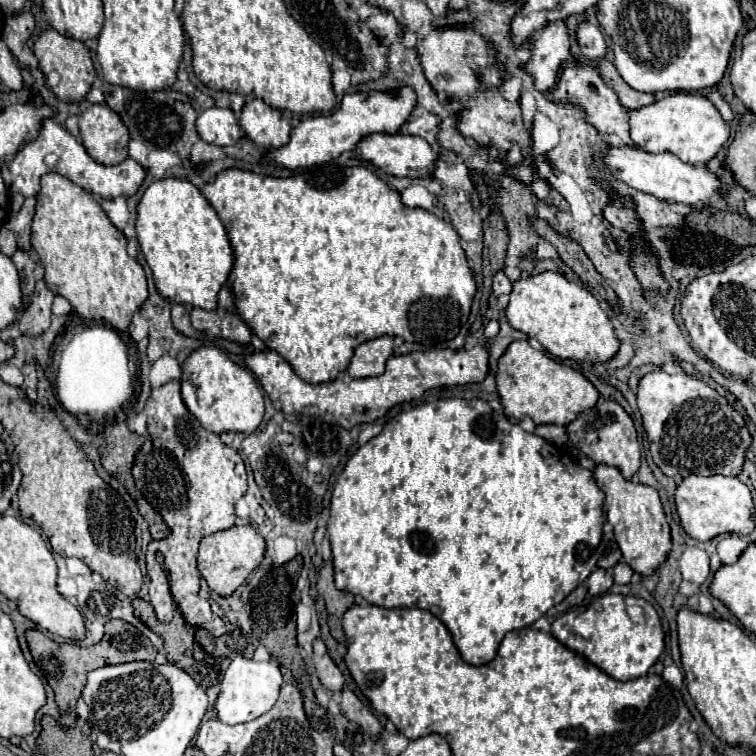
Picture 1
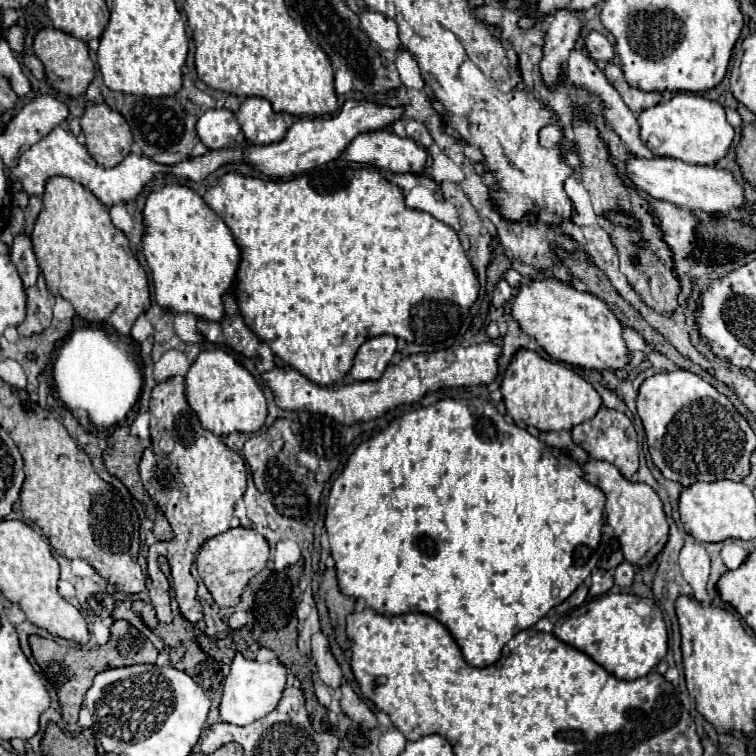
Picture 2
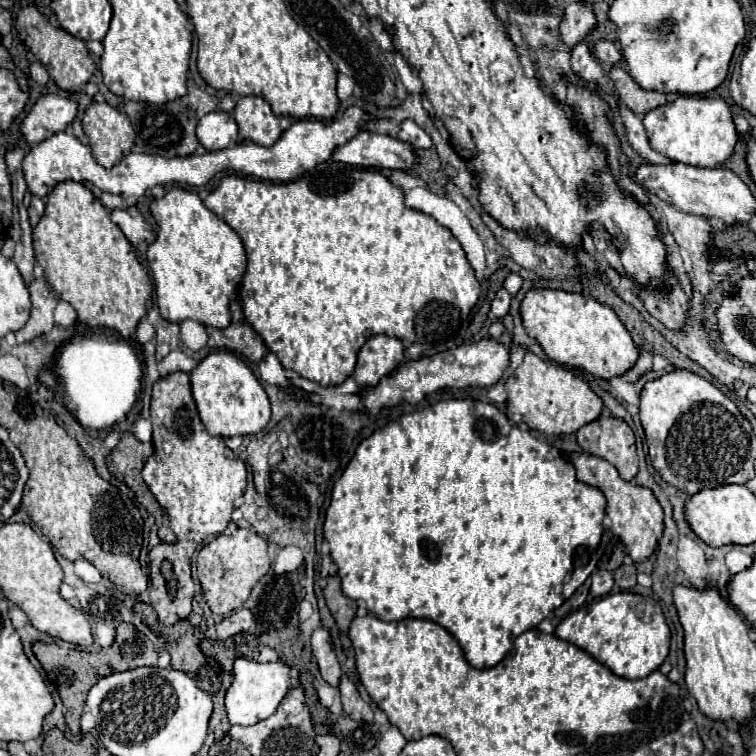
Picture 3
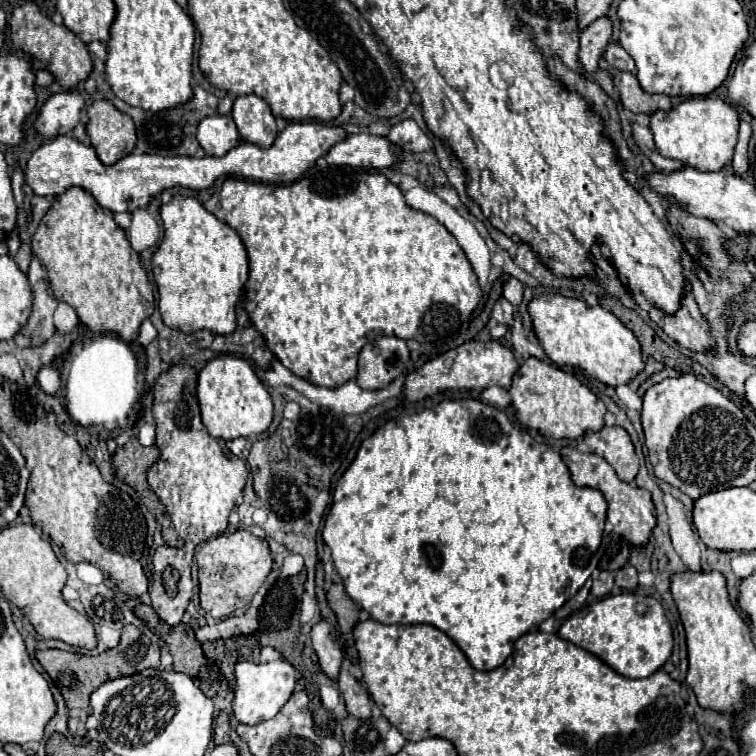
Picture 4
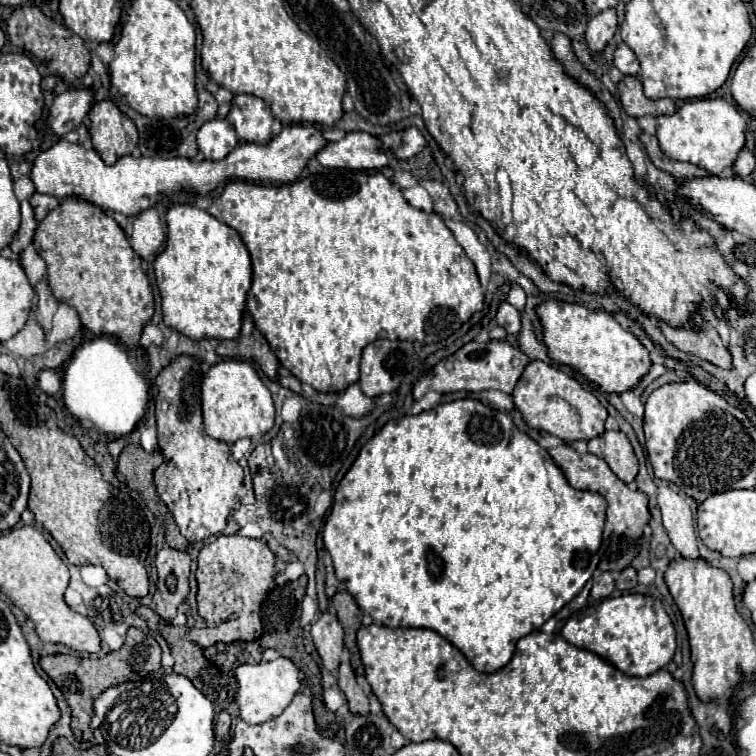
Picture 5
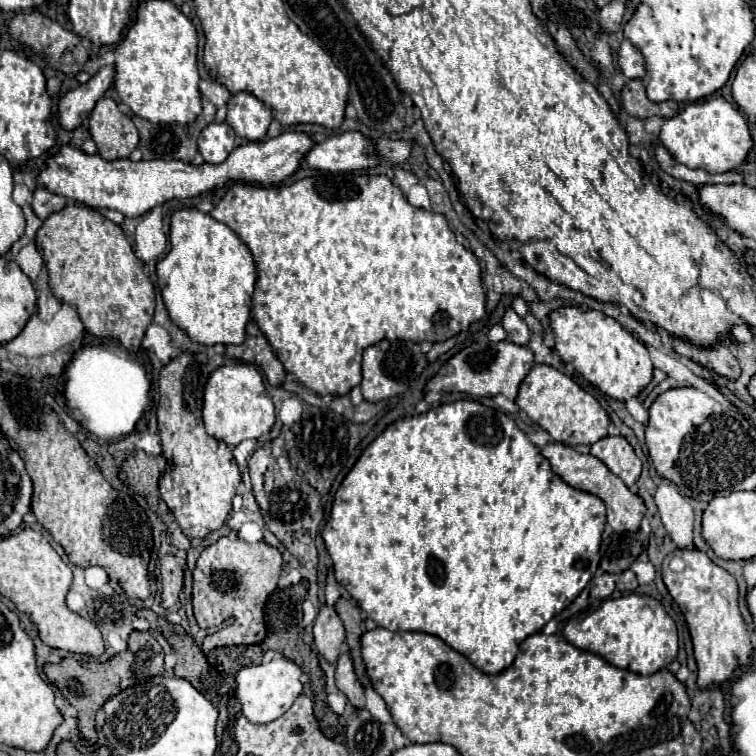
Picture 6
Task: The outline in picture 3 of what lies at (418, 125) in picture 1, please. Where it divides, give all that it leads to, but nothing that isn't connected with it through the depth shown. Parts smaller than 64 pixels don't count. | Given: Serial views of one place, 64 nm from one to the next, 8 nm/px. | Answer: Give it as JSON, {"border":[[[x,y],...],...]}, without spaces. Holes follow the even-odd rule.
{"border":[[[404,120],[400,124],[396,138],[402,142],[408,142],[414,148],[432,148],[432,138],[414,120]]]}

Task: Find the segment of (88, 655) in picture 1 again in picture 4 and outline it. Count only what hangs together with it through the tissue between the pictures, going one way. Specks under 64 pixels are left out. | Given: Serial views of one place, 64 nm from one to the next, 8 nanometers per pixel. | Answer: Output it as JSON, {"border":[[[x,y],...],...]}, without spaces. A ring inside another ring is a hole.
{"border":[[[128,624],[122,630],[122,640],[116,648],[106,650],[98,656],[84,656],[84,654],[74,654],[74,652],[62,652],[62,650],[38,650],[36,652],[38,662],[46,670],[46,674],[52,678],[52,682],[60,688],[66,706],[70,710],[68,718],[68,730],[74,738],[84,738],[86,736],[86,718],[90,710],[90,694],[104,682],[120,678],[120,676],[134,676],[146,668],[158,668],[160,666],[160,648],[156,642],[152,642],[148,636],[144,636],[136,626]]]}

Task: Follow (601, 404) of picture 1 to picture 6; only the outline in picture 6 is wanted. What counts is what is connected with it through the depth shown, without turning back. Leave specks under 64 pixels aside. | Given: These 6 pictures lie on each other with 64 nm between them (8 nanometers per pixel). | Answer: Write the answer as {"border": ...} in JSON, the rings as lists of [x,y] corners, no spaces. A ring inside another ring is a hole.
{"border":[[[606,436],[598,440],[590,454],[602,460],[612,474],[616,474],[628,488],[636,484],[642,472],[642,460],[636,456],[634,448],[622,436]]]}

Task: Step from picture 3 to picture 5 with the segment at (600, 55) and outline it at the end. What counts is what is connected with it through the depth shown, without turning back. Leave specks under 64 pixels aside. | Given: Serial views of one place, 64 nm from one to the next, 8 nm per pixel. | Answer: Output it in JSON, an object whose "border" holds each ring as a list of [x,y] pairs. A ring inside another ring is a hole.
{"border":[[[624,42],[614,52],[614,66],[624,76],[638,76],[638,72],[640,72],[640,62],[638,62],[636,54]]]}

